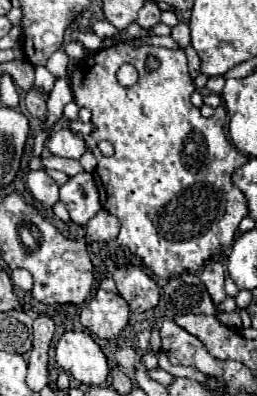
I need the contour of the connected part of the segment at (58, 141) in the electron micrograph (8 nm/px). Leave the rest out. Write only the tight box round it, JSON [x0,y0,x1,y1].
[47,130,87,160]

